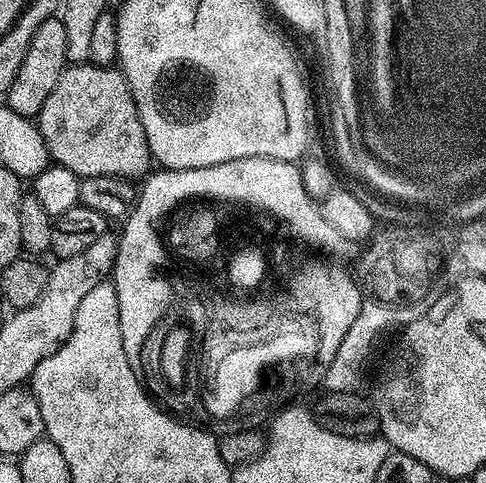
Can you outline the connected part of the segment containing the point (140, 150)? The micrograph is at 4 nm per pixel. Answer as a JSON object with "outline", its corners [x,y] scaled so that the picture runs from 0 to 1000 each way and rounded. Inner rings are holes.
{"outline":[[[183,128],[134,137],[119,176],[95,201],[95,217],[86,217],[78,261],[101,331],[144,350],[167,371],[243,366],[288,375],[315,352],[317,331],[276,201],[237,137],[195,139]]]}

